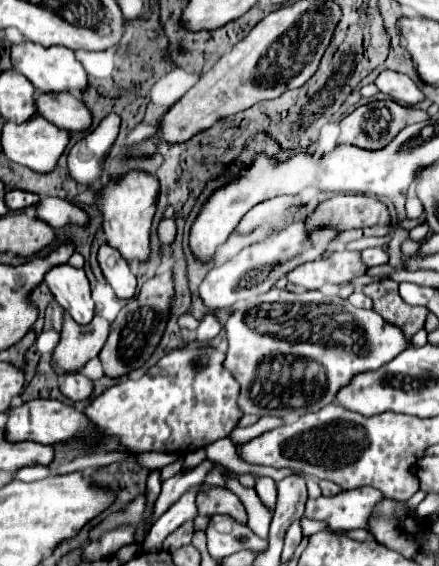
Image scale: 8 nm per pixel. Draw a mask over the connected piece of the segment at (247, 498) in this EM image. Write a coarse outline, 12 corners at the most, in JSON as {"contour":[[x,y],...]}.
{"contour":[[238,480],[228,488],[248,512],[248,526],[266,540],[272,512],[260,502],[254,488]]}

